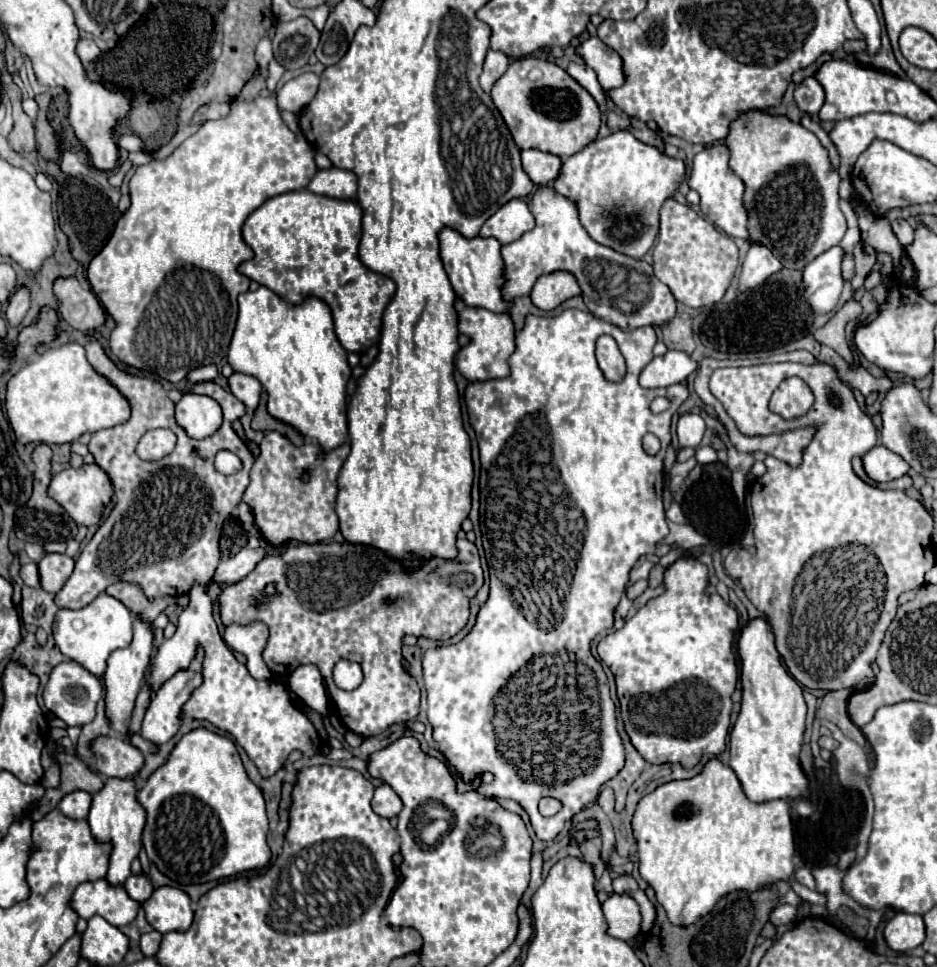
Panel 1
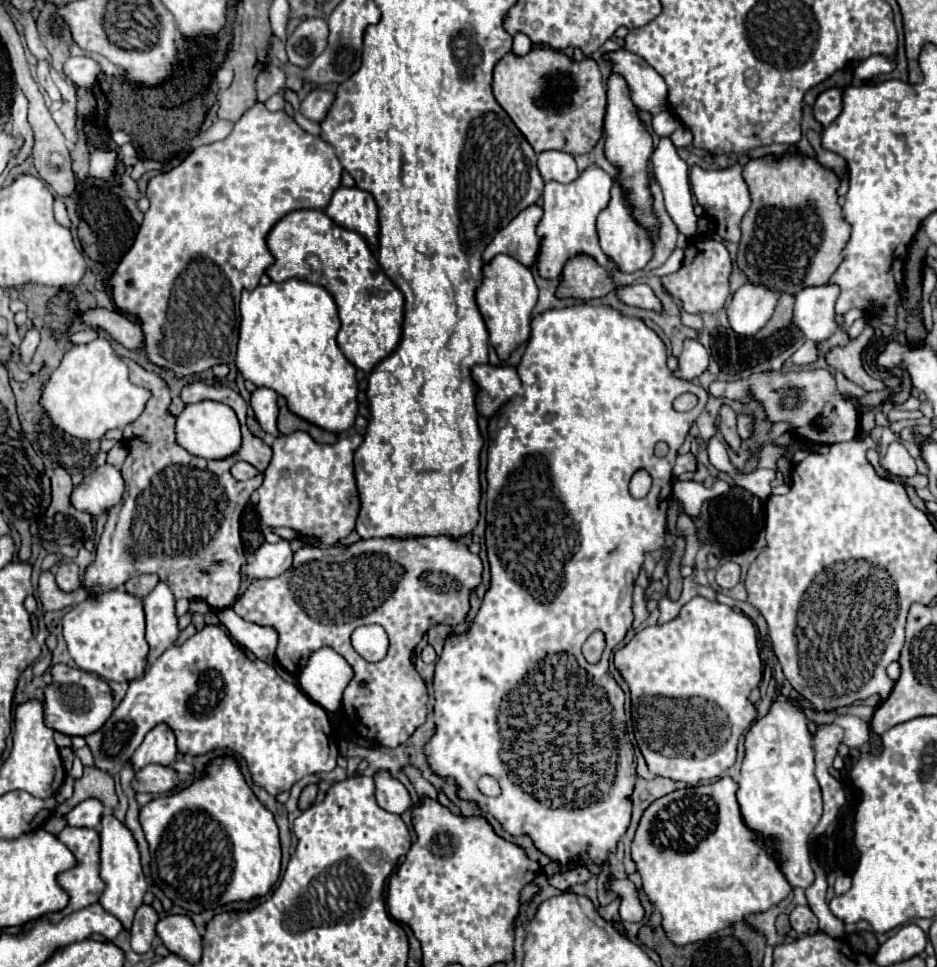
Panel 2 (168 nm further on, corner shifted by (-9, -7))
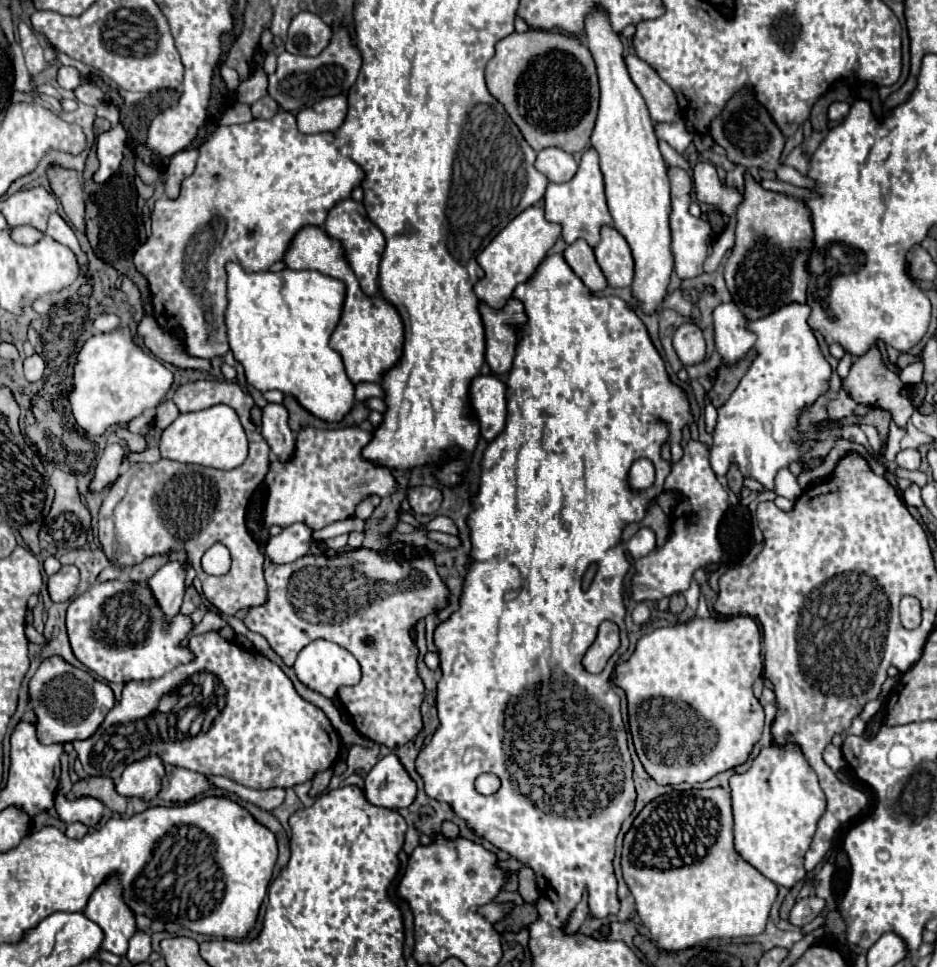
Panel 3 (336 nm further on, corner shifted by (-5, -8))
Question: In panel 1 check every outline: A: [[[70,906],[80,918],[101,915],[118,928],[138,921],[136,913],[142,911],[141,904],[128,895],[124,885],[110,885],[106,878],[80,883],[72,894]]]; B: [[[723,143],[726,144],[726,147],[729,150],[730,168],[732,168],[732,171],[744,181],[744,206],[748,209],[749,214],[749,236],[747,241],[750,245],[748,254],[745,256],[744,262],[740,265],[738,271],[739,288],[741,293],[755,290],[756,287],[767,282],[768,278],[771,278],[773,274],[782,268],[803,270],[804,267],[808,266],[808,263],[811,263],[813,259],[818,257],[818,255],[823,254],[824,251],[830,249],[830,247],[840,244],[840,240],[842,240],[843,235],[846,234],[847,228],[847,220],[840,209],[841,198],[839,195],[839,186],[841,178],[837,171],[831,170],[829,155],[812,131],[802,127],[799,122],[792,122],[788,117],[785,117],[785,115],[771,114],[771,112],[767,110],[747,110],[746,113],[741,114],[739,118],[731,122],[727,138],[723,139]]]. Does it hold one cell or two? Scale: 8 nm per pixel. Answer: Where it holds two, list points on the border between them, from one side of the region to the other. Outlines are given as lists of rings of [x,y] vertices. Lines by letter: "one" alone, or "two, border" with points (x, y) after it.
A: one
B: two, border (750, 243), (752, 241), (762, 242), (782, 263), (783, 267)

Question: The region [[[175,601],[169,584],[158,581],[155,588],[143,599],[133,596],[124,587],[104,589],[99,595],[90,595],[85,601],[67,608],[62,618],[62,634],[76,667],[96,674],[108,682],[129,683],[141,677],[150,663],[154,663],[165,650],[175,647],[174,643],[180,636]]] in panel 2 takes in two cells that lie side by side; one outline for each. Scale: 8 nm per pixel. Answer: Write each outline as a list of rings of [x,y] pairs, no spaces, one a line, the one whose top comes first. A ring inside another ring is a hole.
[[[158,581],[155,588],[143,598],[146,639],[150,647],[149,664],[154,663],[165,650],[175,647],[174,643],[180,636],[175,601],[173,591],[164,581]]]
[[[124,587],[104,589],[99,595],[90,595],[85,601],[67,608],[62,618],[62,634],[76,667],[96,674],[105,681],[129,683],[141,677],[148,668],[150,647],[146,639],[146,614],[143,599],[133,596]]]

